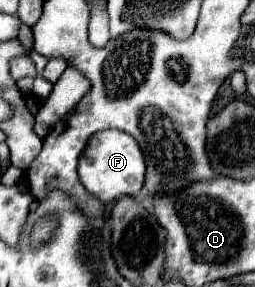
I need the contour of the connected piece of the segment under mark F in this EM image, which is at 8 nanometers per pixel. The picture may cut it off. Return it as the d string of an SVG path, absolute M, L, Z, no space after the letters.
M115 128L93 134L79 162L79 178L83 186L105 204L115 202L121 196L137 196L145 180L145 158L137 140Z

